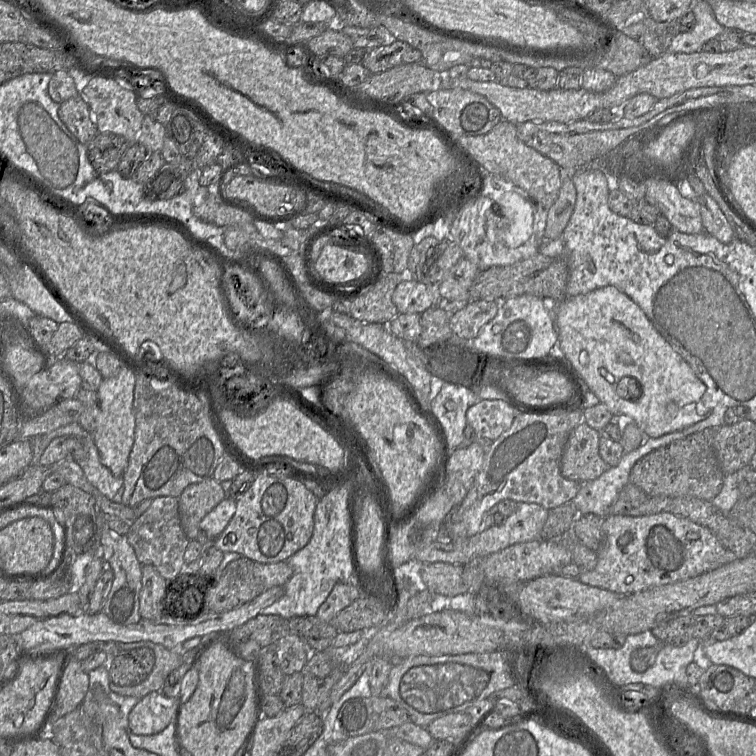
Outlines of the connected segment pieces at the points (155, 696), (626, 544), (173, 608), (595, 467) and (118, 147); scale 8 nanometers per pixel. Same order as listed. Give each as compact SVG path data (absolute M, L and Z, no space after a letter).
M161 691L149 693L142 697L129 713L129 727L133 733L145 736L160 733L171 722L174 722L176 727L181 704L179 699L166 697Z
M669 512L645 516L607 515L602 518L604 535L597 552L598 562L594 569L581 572L576 578L583 584L602 588L621 595L630 595L647 588L683 581L730 563L736 556L726 549L718 537L707 527L688 518Z
M235 552L224 553L219 567L213 574L184 574L167 581L165 613L175 618L196 619L209 612L206 595L219 580L227 563L242 557Z
M587 423L570 434L560 461L560 472L566 479L585 483L600 477L609 466L599 454L601 433Z
M98 133L86 144L88 158L99 173L117 169L119 161L131 143L124 137L112 133Z

